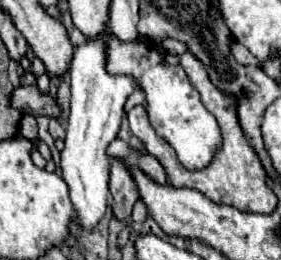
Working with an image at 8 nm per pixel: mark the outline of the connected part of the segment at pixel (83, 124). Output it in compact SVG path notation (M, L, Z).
M87 40L79 46L71 60L71 114L67 120L65 148L61 150L63 180L69 186L69 196L85 230L95 228L103 218L109 200L109 164L111 158L105 154L111 140L117 138L123 106L135 88L129 76L111 76L105 70L105 44L103 40Z

